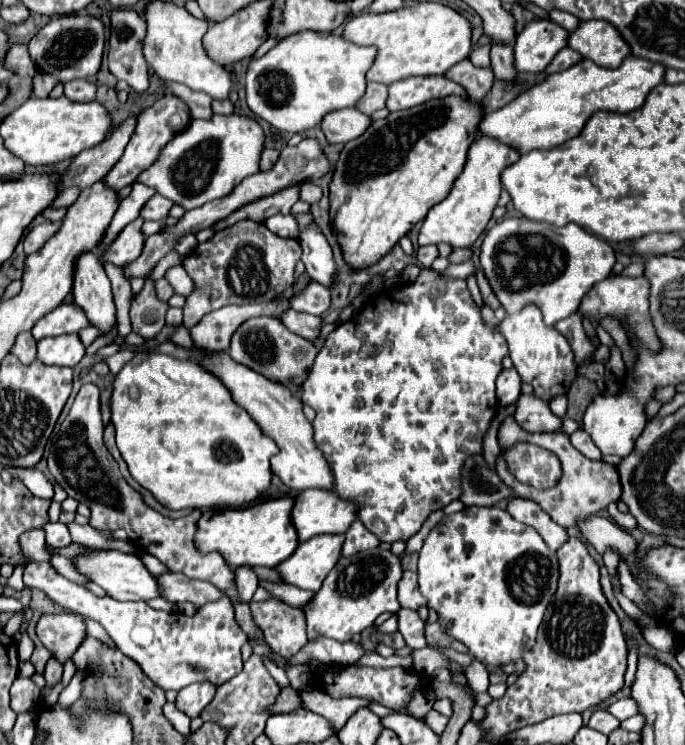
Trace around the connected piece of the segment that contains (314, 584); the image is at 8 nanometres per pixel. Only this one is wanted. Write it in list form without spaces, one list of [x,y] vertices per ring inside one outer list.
[[[316,536],[298,546],[298,550],[276,566],[282,582],[302,590],[320,590],[324,576],[336,566],[342,554],[344,536]]]

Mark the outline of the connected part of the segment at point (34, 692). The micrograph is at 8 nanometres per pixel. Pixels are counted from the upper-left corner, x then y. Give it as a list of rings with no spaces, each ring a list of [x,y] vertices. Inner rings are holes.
[[[18,678],[10,690],[10,696],[12,696],[12,710],[16,714],[22,714],[38,704],[40,688],[30,678]]]

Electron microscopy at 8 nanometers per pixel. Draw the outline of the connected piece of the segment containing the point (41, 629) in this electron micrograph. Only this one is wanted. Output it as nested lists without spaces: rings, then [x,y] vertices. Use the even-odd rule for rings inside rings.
[[[44,614],[36,626],[40,642],[64,662],[76,648],[80,648],[86,632],[86,624],[78,614]]]

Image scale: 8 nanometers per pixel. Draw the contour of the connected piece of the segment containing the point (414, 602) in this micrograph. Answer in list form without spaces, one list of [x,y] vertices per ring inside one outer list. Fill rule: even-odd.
[[[404,570],[404,576],[398,584],[398,600],[402,608],[412,608],[418,610],[420,606],[428,606],[428,602],[424,600],[424,596],[418,590],[418,574]]]

